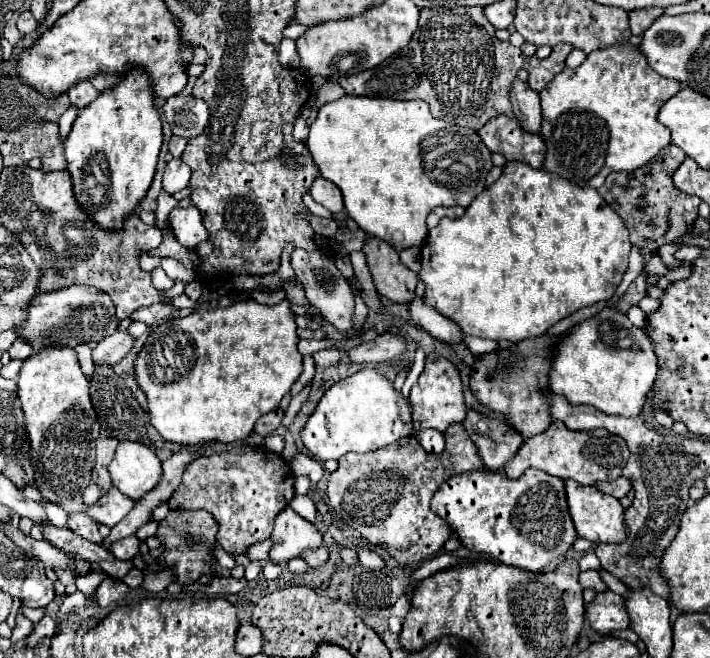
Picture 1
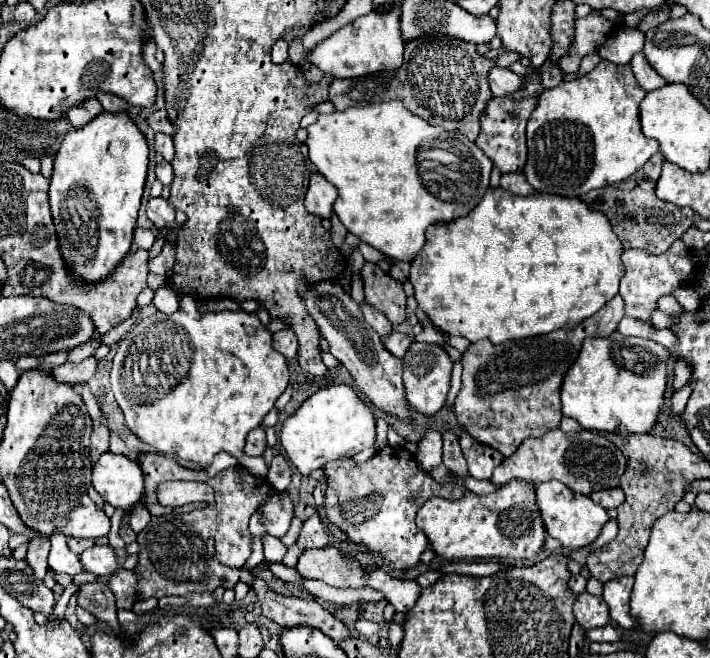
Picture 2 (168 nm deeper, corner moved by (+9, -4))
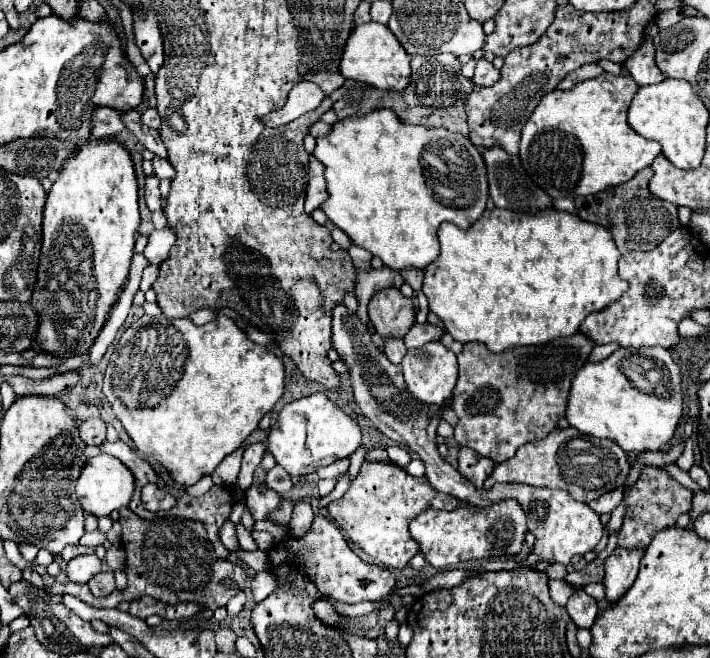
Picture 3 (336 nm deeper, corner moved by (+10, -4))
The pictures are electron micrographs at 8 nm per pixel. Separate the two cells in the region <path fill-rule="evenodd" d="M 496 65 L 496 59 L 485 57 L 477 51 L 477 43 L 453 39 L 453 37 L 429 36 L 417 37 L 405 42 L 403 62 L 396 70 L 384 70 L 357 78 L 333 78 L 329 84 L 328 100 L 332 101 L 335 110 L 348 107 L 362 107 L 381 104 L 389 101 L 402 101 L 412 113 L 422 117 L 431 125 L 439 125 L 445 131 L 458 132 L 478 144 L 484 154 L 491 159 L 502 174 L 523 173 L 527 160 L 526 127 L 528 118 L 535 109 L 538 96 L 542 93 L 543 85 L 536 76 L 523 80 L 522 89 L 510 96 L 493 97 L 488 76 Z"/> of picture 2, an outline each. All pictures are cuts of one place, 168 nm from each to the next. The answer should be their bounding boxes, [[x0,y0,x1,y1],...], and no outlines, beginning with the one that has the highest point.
[[328,36,496,142],[476,76,543,174]]

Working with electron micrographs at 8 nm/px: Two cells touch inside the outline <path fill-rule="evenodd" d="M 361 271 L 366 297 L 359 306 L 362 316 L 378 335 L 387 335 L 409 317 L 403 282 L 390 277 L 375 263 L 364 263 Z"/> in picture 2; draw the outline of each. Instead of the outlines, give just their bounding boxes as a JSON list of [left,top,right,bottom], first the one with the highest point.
[[361,262,409,326],[360,301,395,336]]

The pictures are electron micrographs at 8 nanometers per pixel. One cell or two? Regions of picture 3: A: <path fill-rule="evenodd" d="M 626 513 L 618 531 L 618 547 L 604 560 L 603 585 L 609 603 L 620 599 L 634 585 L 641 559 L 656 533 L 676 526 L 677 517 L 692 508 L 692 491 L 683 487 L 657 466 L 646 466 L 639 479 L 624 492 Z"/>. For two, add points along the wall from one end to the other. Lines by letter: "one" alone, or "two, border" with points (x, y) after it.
A: two, border (618, 546), (632, 548), (645, 549)

